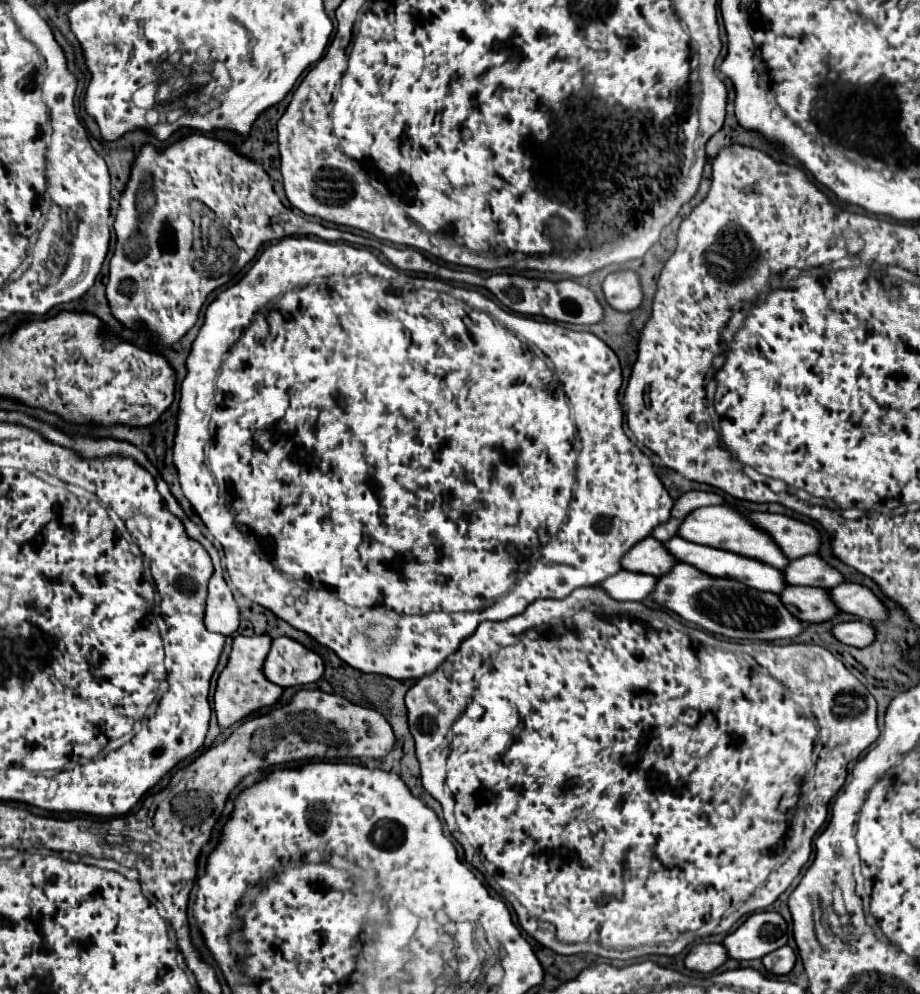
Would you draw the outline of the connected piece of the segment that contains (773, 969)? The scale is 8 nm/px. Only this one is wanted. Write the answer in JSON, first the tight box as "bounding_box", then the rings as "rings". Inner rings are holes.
{"bounding_box":[763,946,795,974],"rings":[[[783,946],[763,958],[763,966],[769,974],[787,974],[795,966],[795,952],[789,946]]]}

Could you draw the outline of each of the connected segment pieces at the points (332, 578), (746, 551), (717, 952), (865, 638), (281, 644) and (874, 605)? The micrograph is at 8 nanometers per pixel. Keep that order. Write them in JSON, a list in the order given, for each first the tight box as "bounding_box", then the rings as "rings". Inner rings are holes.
[{"bounding_box":[173,238,673,680],"rings":[[[283,238],[283,240],[279,240],[279,242],[277,242],[277,244],[273,244],[273,246],[267,246],[267,248],[265,248],[265,250],[263,250],[263,252],[261,252],[261,256],[259,256],[259,258],[257,258],[257,260],[255,260],[255,262],[253,262],[253,266],[251,266],[251,268],[249,268],[249,270],[247,270],[247,272],[245,272],[245,274],[243,274],[243,278],[241,278],[241,280],[239,280],[239,282],[237,282],[237,284],[233,284],[233,286],[229,286],[229,288],[227,288],[227,290],[223,290],[223,292],[221,292],[221,294],[219,294],[219,296],[217,296],[217,298],[215,298],[215,300],[213,300],[213,302],[211,302],[211,304],[209,304],[209,306],[207,306],[207,310],[205,310],[205,322],[203,322],[203,326],[201,326],[201,330],[199,330],[199,334],[197,334],[197,338],[195,338],[195,342],[193,342],[193,348],[191,348],[191,354],[189,354],[189,358],[187,358],[187,378],[185,378],[185,380],[183,380],[183,384],[181,384],[181,410],[179,410],[179,422],[177,422],[177,436],[175,436],[175,446],[173,446],[173,462],[175,462],[175,466],[177,466],[177,472],[179,472],[179,480],[181,480],[181,488],[183,488],[183,494],[185,494],[185,498],[187,498],[187,500],[189,500],[189,502],[191,502],[191,506],[193,506],[193,510],[195,510],[195,512],[197,512],[197,514],[199,514],[199,518],[201,518],[201,520],[203,520],[203,524],[205,524],[205,526],[207,526],[207,530],[209,530],[209,534],[213,534],[213,536],[215,536],[215,540],[219,540],[219,542],[221,542],[221,546],[223,546],[223,552],[225,552],[225,558],[227,558],[227,564],[225,564],[225,566],[227,566],[227,574],[229,574],[229,580],[231,580],[231,584],[233,584],[233,586],[235,586],[235,588],[237,588],[237,590],[239,590],[239,592],[241,592],[241,594],[243,594],[243,596],[247,596],[247,598],[249,598],[249,600],[251,600],[251,602],[255,602],[255,604],[259,604],[259,606],[263,606],[263,608],[267,608],[267,610],[271,610],[271,612],[273,612],[273,614],[275,614],[275,615],[276,615],[276,616],[277,616],[277,617],[278,617],[278,618],[280,618],[280,619],[281,619],[281,620],[285,620],[285,622],[287,622],[287,624],[291,624],[291,626],[293,626],[293,628],[297,628],[297,630],[301,630],[301,632],[305,632],[305,634],[309,634],[309,636],[311,636],[311,638],[313,638],[313,640],[317,640],[317,642],[319,642],[319,644],[323,644],[323,646],[327,646],[327,648],[329,648],[329,650],[333,650],[333,652],[335,652],[335,654],[337,654],[337,656],[339,656],[339,658],[341,658],[341,660],[343,660],[343,662],[347,662],[347,664],[349,664],[349,666],[353,666],[353,668],[357,668],[357,670],[361,670],[361,672],[365,672],[365,674],[383,674],[383,676],[389,676],[389,678],[393,678],[393,680],[417,680],[417,678],[421,678],[421,676],[427,676],[427,674],[431,674],[431,672],[435,672],[435,670],[437,670],[437,666],[439,666],[439,664],[441,664],[441,662],[445,662],[445,658],[447,658],[447,656],[451,656],[451,654],[453,654],[453,652],[455,652],[455,650],[457,650],[457,648],[459,648],[459,644],[461,644],[461,642],[463,642],[463,640],[465,640],[465,638],[467,638],[467,636],[471,636],[471,634],[473,634],[473,632],[475,632],[475,628],[477,628],[477,626],[479,626],[479,622],[481,622],[481,620],[491,620],[491,622],[499,622],[499,620],[507,620],[507,618],[511,618],[511,616],[517,616],[517,614],[521,614],[521,612],[523,612],[523,610],[525,610],[525,608],[527,608],[527,606],[529,606],[529,604],[531,604],[531,602],[535,602],[535,600],[539,600],[539,598],[565,598],[565,596],[569,596],[569,594],[571,594],[571,592],[573,592],[573,590],[575,590],[575,588],[583,588],[583,586],[595,586],[595,584],[599,584],[599,582],[603,582],[603,578],[609,578],[609,576],[611,576],[611,574],[615,574],[615,572],[619,572],[619,570],[621,570],[621,566],[619,566],[619,558],[621,558],[621,556],[623,556],[623,554],[625,554],[625,552],[627,552],[627,550],[629,550],[629,548],[631,548],[631,546],[635,546],[635,544],[637,544],[637,542],[639,542],[639,540],[643,540],[643,538],[647,538],[647,536],[649,536],[649,534],[651,534],[651,530],[653,530],[653,528],[655,528],[655,526],[659,526],[659,524],[663,524],[663,522],[667,522],[667,520],[669,520],[669,516],[671,516],[671,506],[673,506],[673,500],[671,500],[671,498],[669,498],[669,494],[667,494],[667,490],[665,490],[665,488],[663,488],[663,484],[661,484],[661,480],[659,480],[659,478],[657,478],[657,474],[655,474],[655,470],[653,470],[653,462],[651,462],[651,458],[649,458],[649,456],[645,456],[645,454],[643,454],[643,452],[641,452],[641,450],[639,450],[639,448],[637,448],[637,446],[633,446],[633,444],[631,444],[631,440],[629,440],[629,438],[627,438],[627,436],[625,436],[625,432],[623,432],[623,410],[621,410],[621,408],[623,408],[623,404],[619,404],[619,400],[617,400],[617,392],[619,392],[619,388],[621,388],[621,366],[619,366],[619,360],[617,360],[617,356],[615,356],[615,352],[613,352],[613,350],[611,350],[611,348],[609,348],[609,346],[607,346],[607,344],[605,344],[605,342],[603,342],[603,340],[599,340],[599,338],[597,338],[597,336],[593,336],[593,334],[591,334],[591,332],[575,332],[575,330],[567,330],[567,328],[563,328],[563,326],[559,326],[559,324],[553,324],[553,322],[537,322],[537,320],[531,320],[531,318],[523,318],[523,316],[515,316],[515,314],[509,314],[509,312],[505,312],[505,310],[503,310],[503,308],[499,308],[499,306],[497,306],[497,304],[495,304],[495,302],[491,302],[491,300],[489,300],[489,298],[485,298],[485,296],[481,296],[481,294],[479,294],[479,291],[477,291],[477,290],[475,290],[475,289],[468,289],[468,290],[467,290],[467,288],[465,288],[465,287],[460,287],[460,286],[454,286],[454,285],[451,285],[451,283],[450,283],[450,282],[447,282],[447,281],[443,281],[443,280],[441,280],[441,279],[438,279],[438,278],[413,278],[413,276],[407,276],[407,274],[403,274],[403,272],[397,272],[397,268],[393,268],[393,266],[387,266],[387,264],[383,264],[383,262],[379,262],[379,260],[377,260],[377,256],[373,256],[373,254],[371,254],[371,252],[369,252],[369,250],[365,250],[365,248],[353,248],[353,246],[349,246],[349,244],[343,244],[343,242],[325,242],[325,240],[311,240],[311,238]],[[435,288],[449,288],[449,292],[451,292],[451,294],[455,294],[455,296],[461,296],[461,298],[465,298],[465,300],[459,300],[459,298],[455,298],[455,296],[449,296],[449,294],[439,294],[439,292],[437,292],[437,290],[435,290]],[[471,302],[477,302],[477,308],[471,308],[471,306],[469,306],[469,304],[471,304]],[[579,470],[581,470],[581,480],[579,480],[579,486],[577,486],[577,488],[575,488],[575,492],[573,492],[573,484],[575,484],[575,482],[577,482],[577,474],[579,474]],[[378,624],[383,624],[383,625],[386,625],[386,626],[388,626],[388,627],[391,627],[391,628],[392,628],[392,629],[393,629],[393,630],[394,630],[394,633],[395,633],[395,636],[397,636],[397,638],[395,638],[395,642],[393,642],[393,646],[385,646],[385,648],[379,648],[379,650],[371,650],[371,648],[369,648],[369,644],[367,644],[367,640],[365,640],[365,636],[363,636],[363,634],[361,634],[361,633],[363,633],[363,631],[364,631],[364,629],[366,629],[366,628],[368,628],[368,627],[369,627],[369,626],[371,626],[371,625],[378,625]]]},{"bounding_box":[677,504,789,570],"rings":[[[727,504],[693,510],[681,522],[677,536],[685,538],[689,542],[695,542],[695,544],[703,544],[703,546],[727,550],[727,552],[733,552],[739,556],[747,556],[751,560],[759,560],[777,570],[783,570],[783,566],[787,566],[787,562],[789,562],[787,558],[783,558],[783,554],[779,554],[779,550],[775,550],[775,546],[771,546],[771,542],[767,542],[767,538],[763,538],[763,534],[759,534],[759,530],[755,530],[755,526],[747,526],[747,520]]]},{"bounding_box":[685,944,727,972],"rings":[[[697,944],[685,958],[685,968],[693,972],[713,972],[727,960],[721,944]]]},{"bounding_box":[831,622,873,648],"rings":[[[841,622],[837,626],[833,626],[831,634],[847,646],[855,646],[855,648],[865,648],[873,642],[873,628],[865,622]]]},{"bounding_box":[263,638,323,686],"rings":[[[277,638],[263,664],[263,676],[281,686],[303,686],[323,676],[323,660],[291,638]]]},{"bounding_box":[829,584,887,620],"rings":[[[839,584],[829,590],[829,598],[839,612],[859,616],[861,620],[883,620],[887,618],[885,606],[875,594],[861,584]]]}]

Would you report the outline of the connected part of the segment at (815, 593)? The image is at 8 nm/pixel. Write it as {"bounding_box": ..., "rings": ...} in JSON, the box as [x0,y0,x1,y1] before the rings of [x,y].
{"bounding_box":[779,586,837,622],"rings":[[[787,586],[779,594],[783,606],[801,622],[825,622],[833,618],[837,612],[827,602],[827,590],[815,590],[815,588],[803,588],[803,586]]]}

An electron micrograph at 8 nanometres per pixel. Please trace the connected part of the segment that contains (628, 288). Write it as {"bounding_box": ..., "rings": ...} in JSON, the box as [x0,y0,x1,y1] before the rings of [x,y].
{"bounding_box":[603,270,641,312],"rings":[[[631,270],[613,272],[603,280],[605,302],[619,312],[631,312],[641,304],[641,284],[639,276]]]}

